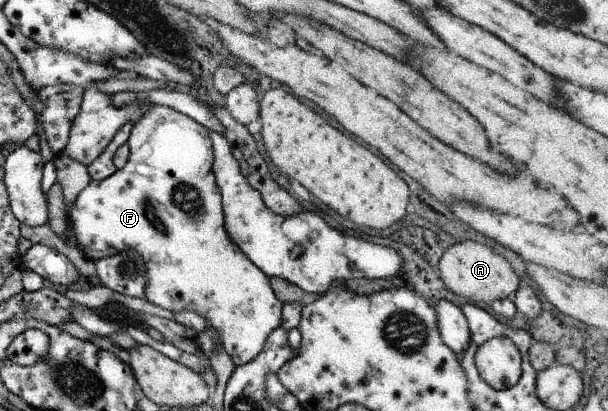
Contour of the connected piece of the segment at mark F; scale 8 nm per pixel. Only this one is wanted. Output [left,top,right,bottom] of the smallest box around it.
[67,105,282,365]

